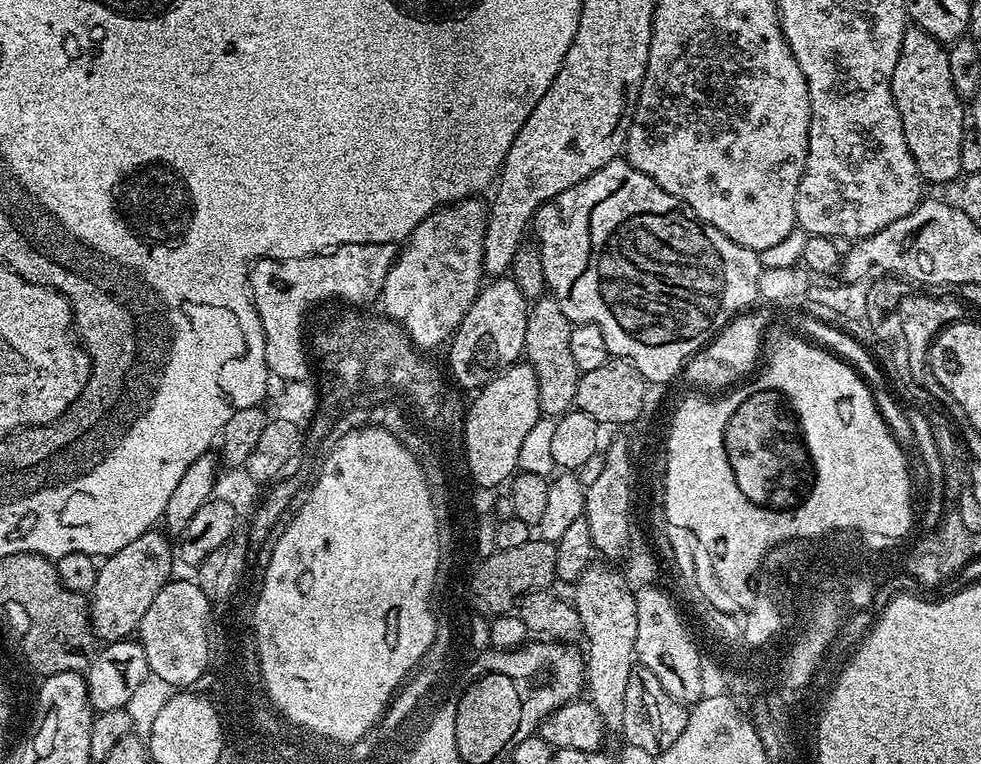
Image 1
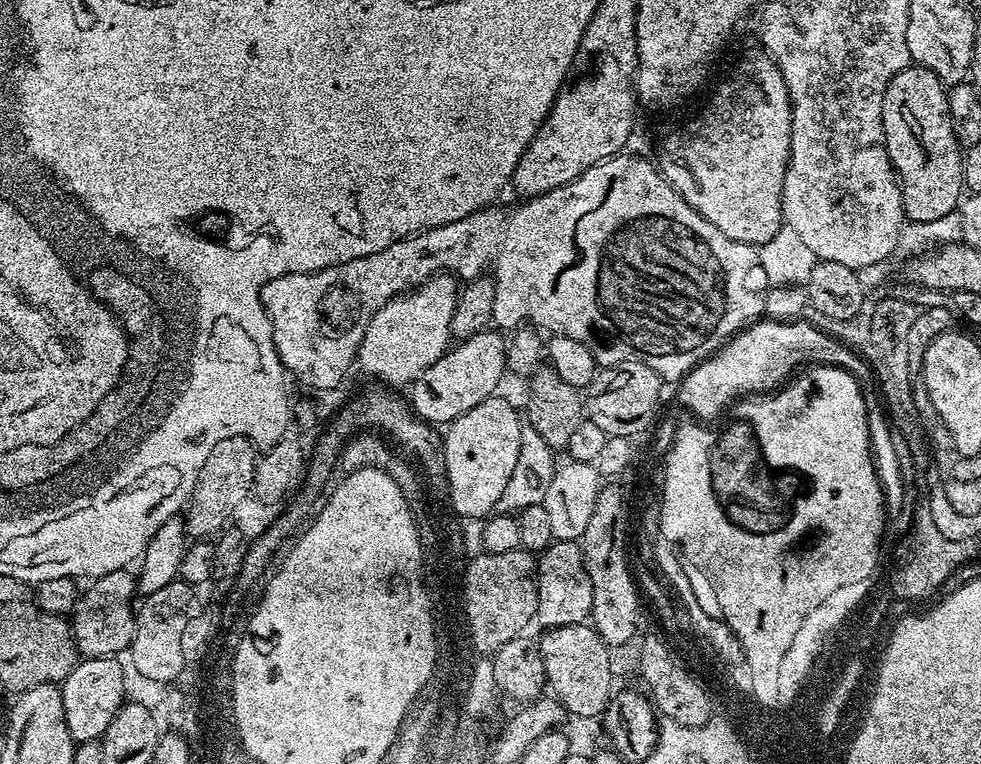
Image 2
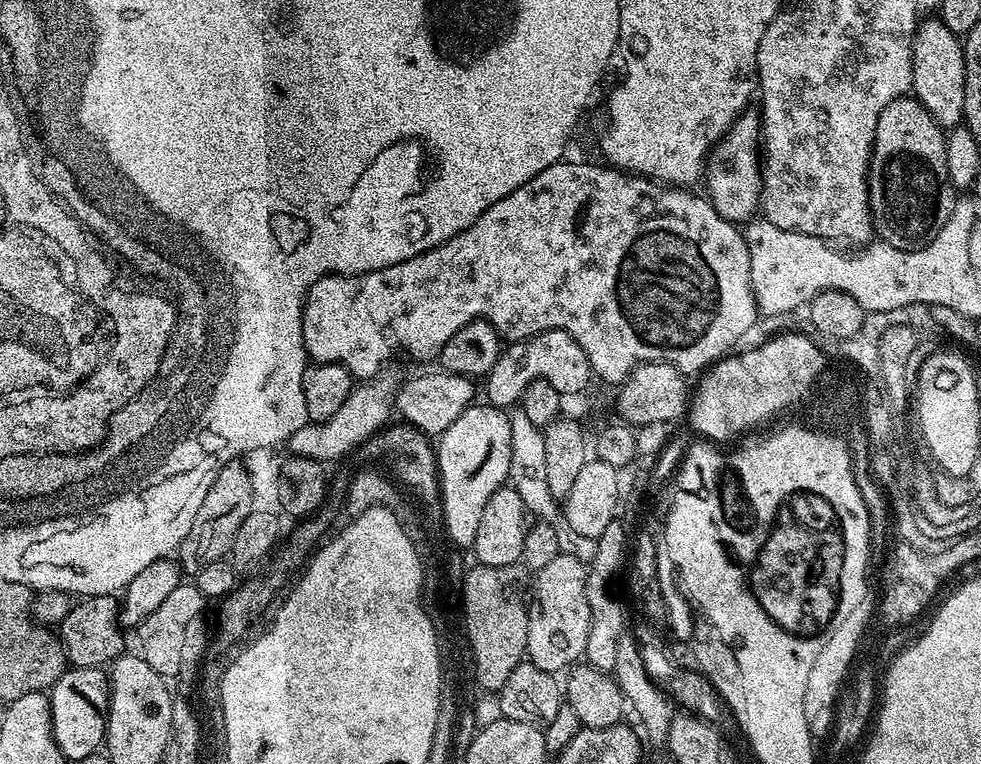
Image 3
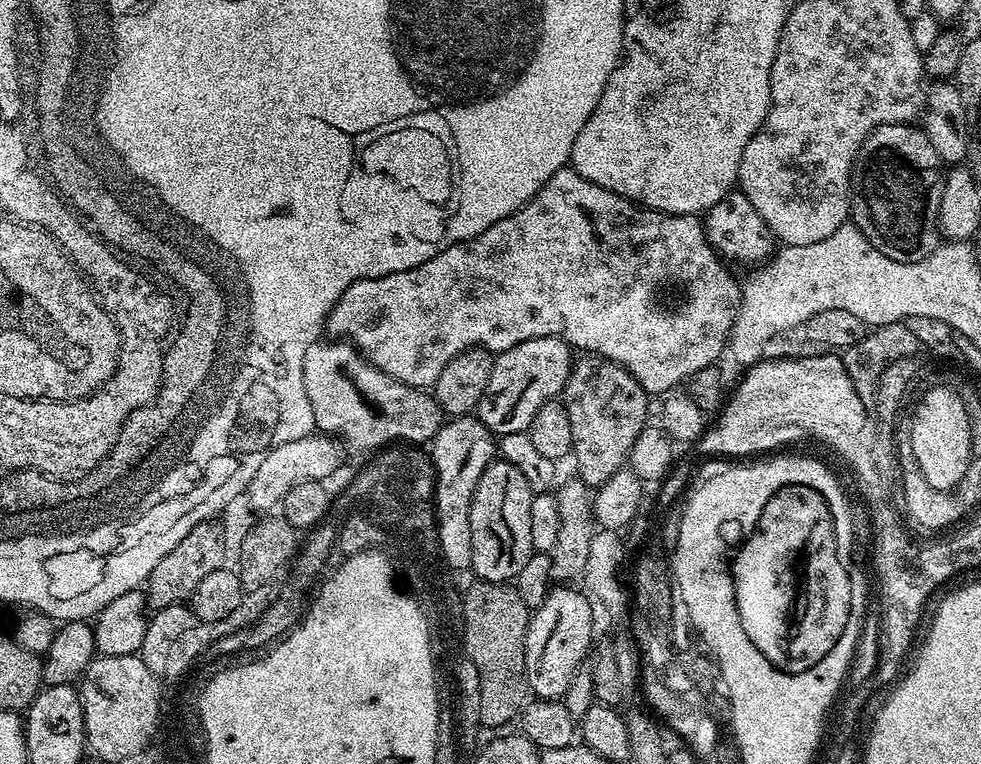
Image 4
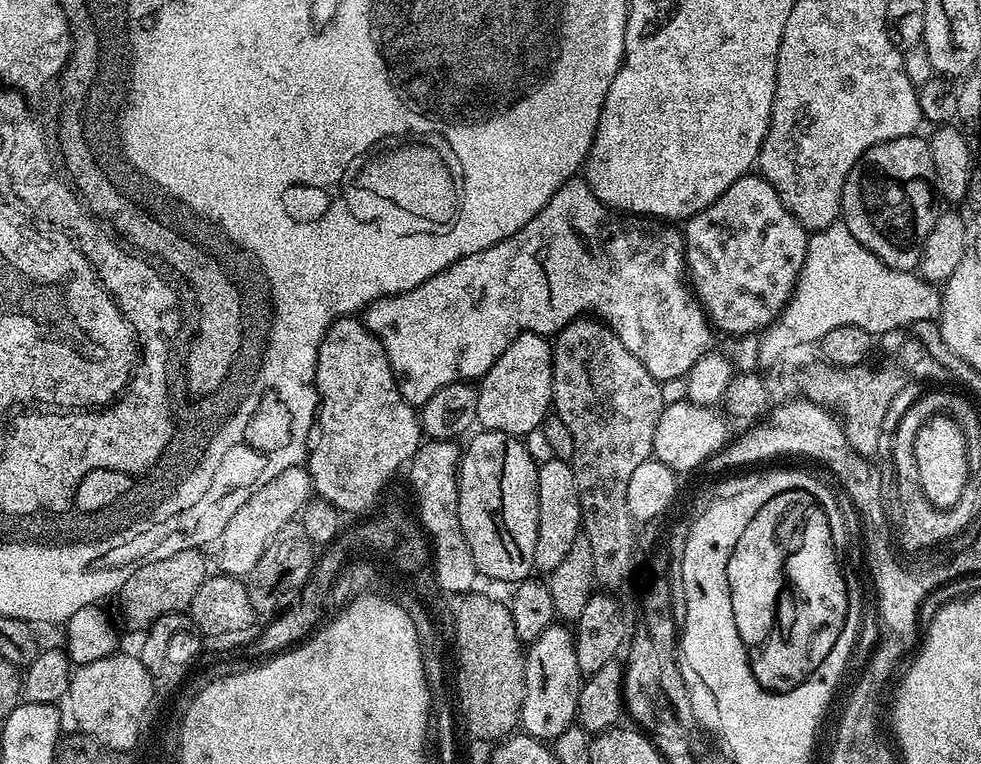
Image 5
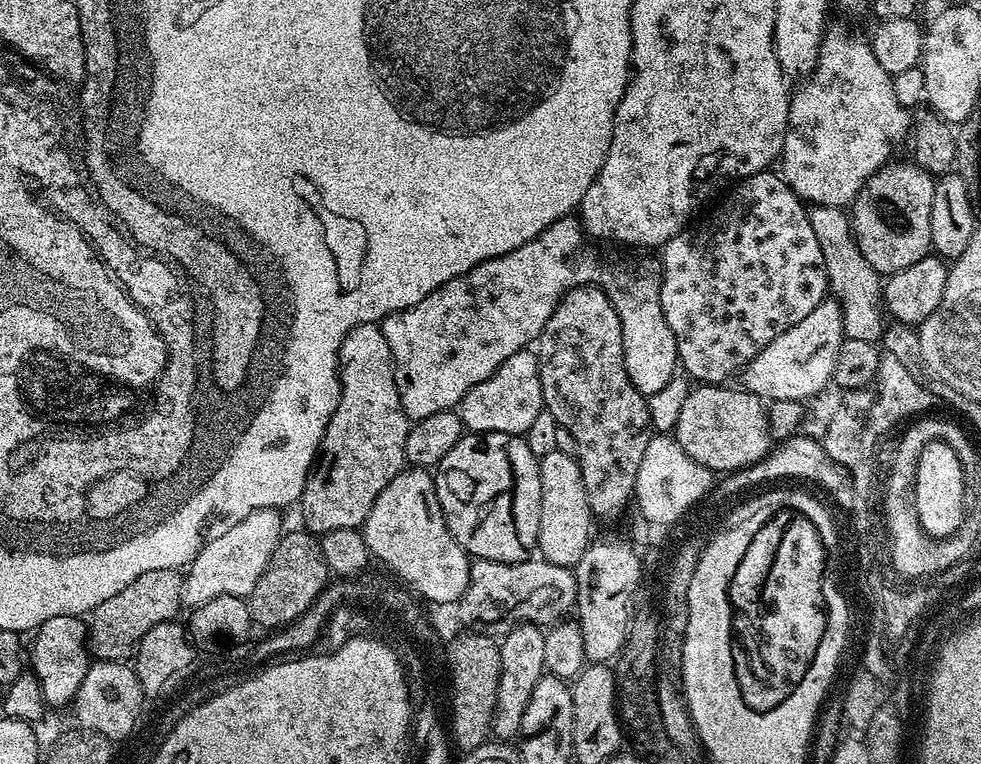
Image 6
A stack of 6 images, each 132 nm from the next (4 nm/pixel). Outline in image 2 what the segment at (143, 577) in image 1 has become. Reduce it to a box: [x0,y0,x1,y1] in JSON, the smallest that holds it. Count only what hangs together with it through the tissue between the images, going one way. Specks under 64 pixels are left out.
[70,568,137,660]

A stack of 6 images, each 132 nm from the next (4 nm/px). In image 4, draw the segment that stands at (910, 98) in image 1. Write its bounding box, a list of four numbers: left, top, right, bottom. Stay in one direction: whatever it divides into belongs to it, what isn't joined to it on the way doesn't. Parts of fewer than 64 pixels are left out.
[850,123,944,262]

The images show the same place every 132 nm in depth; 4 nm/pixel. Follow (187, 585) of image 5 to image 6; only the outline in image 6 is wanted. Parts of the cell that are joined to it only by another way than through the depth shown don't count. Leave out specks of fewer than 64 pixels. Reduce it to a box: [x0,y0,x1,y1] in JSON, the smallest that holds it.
[87,566,184,661]

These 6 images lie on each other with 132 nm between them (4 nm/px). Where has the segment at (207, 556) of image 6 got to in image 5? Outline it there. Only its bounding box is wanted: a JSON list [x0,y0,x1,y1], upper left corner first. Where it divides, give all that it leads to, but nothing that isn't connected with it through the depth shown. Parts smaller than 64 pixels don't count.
[218,466,313,577]

